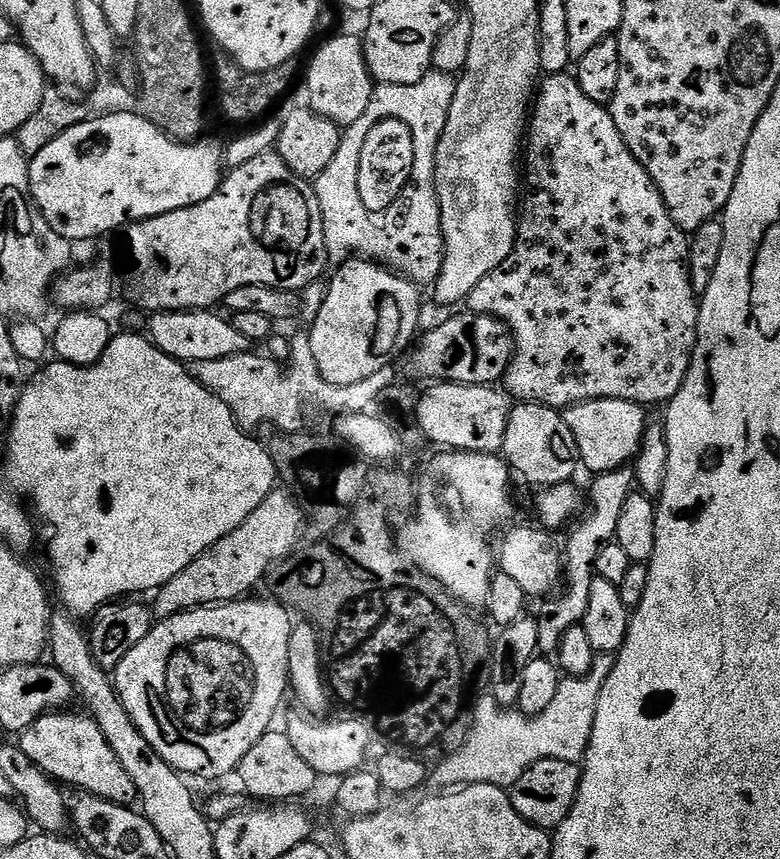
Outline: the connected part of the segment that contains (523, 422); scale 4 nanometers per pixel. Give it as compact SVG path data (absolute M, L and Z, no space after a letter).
M517 403L506 426L502 456L519 479L521 476L526 483L537 484L540 490L577 479L576 468L580 464L580 456L576 453L574 434L570 434L570 426L566 426L563 415L555 408Z

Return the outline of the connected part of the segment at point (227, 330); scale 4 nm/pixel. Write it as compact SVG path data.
M216 310L190 312L157 312L149 319L147 335L162 354L190 366L194 362L211 362L213 358L230 358L234 354L253 351L253 341L234 330L231 319L222 317Z

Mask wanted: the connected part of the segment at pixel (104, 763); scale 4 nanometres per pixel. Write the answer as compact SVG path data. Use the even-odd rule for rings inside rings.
M72 710L50 712L19 733L18 747L24 751L26 758L30 758L30 762L34 762L34 766L61 785L73 784L81 793L109 800L110 803L128 804L137 799L130 774L122 770L122 762L114 758L114 750L110 750L106 738L102 738L102 730L98 730L87 714L75 716Z

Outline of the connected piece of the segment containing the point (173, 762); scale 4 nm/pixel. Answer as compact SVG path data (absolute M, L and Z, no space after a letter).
M241 598L232 600L228 604L218 604L207 608L191 608L188 612L179 612L177 616L171 616L165 620L153 623L150 634L118 662L114 669L114 683L116 693L120 695L122 706L126 706L126 714L138 726L142 738L150 742L150 746L164 759L171 768L183 774L185 777L201 776L204 780L220 780L223 776L228 776L239 769L242 758L250 754L254 747L254 742L262 738L273 727L272 719L276 716L276 711L280 708L280 703L284 700L284 695L289 695L290 681L288 671L290 670L290 638L294 627L294 620L288 616L288 609L283 603L272 600L252 600L253 598Z

